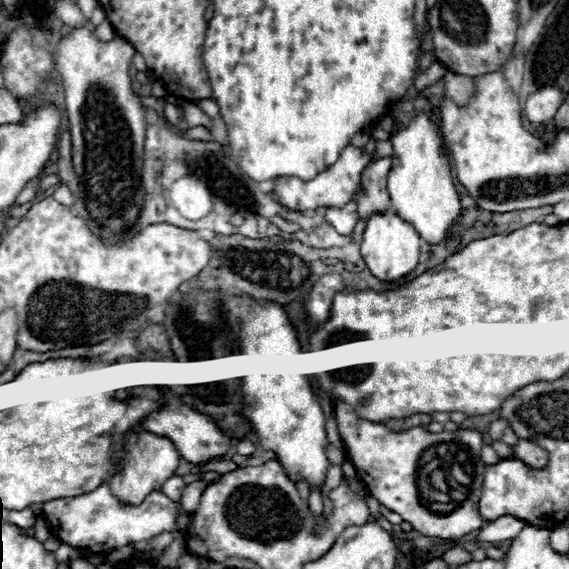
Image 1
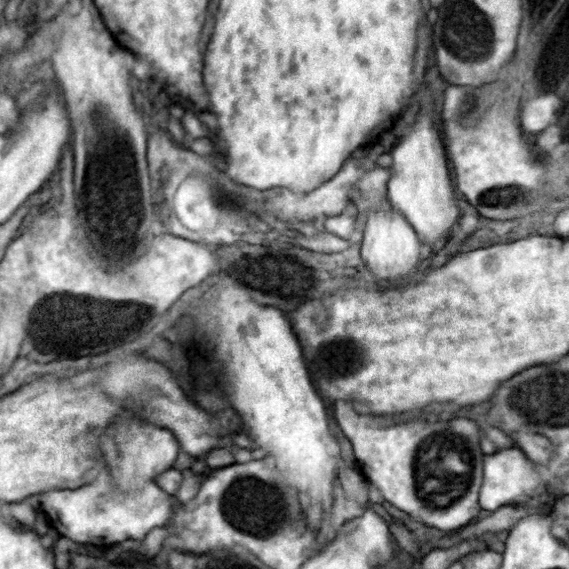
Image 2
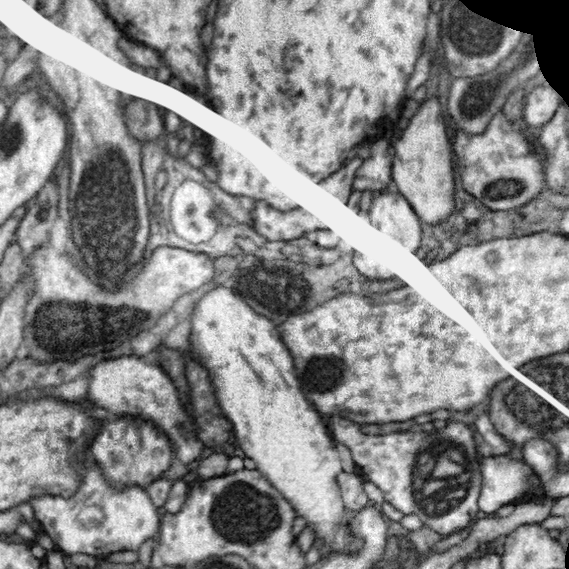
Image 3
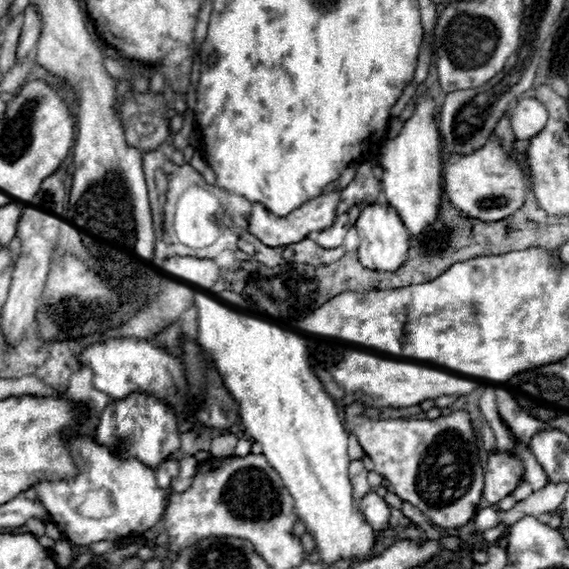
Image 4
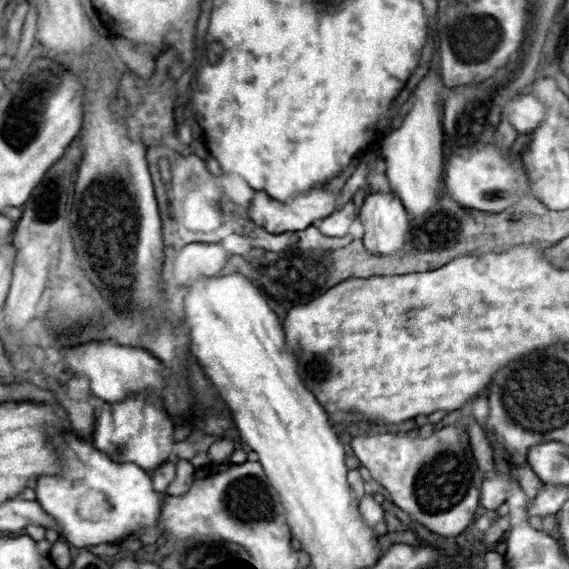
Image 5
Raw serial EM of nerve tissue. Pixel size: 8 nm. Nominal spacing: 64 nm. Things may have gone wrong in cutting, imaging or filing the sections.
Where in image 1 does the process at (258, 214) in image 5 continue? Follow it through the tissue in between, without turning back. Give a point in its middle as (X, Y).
(334, 188)

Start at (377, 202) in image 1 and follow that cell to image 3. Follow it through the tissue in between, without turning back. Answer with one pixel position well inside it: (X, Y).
(373, 176)

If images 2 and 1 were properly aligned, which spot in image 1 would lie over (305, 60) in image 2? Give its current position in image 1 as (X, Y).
(302, 38)

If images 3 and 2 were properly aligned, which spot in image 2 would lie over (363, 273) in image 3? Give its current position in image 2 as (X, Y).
(371, 261)

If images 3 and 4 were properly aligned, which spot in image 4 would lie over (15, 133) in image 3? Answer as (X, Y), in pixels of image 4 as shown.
(16, 137)

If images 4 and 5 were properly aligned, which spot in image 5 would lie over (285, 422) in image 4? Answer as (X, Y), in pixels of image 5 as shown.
(281, 432)

